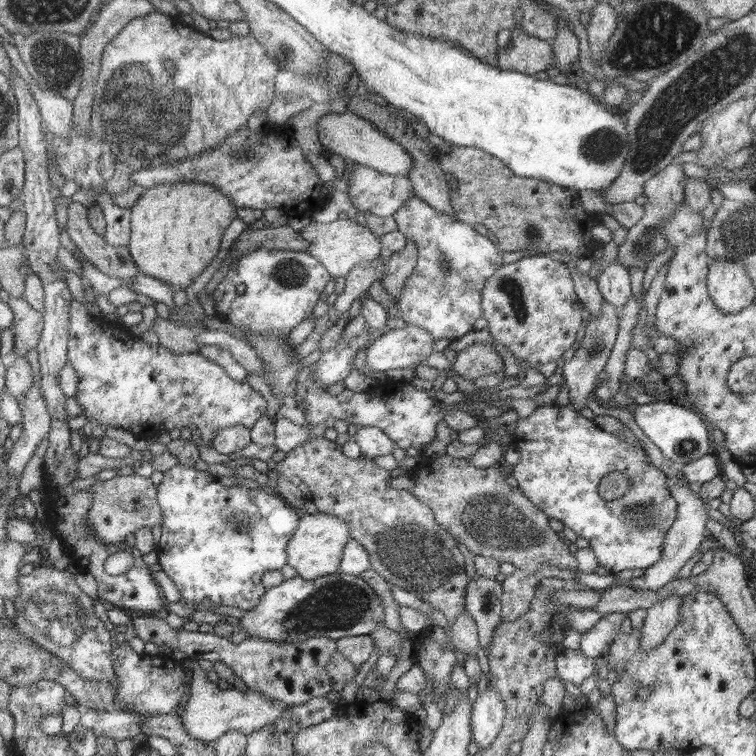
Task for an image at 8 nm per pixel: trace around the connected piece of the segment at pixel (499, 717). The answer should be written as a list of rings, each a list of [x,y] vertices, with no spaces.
[[[491,685],[478,694],[472,707],[473,739],[479,750],[488,748],[505,723],[506,707],[498,691]]]

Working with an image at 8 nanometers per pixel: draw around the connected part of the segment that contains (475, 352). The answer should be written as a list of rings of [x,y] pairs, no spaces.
[[[475,342],[452,354],[452,365],[456,375],[468,381],[475,381],[480,376],[498,373],[505,369],[505,361],[491,345]]]

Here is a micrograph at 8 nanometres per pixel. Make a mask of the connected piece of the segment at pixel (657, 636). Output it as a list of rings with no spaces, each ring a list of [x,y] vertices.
[[[670,595],[658,603],[654,603],[647,610],[647,616],[642,626],[642,640],[640,640],[639,651],[648,651],[666,640],[672,630],[678,624],[680,614],[680,602],[682,598],[678,595]]]

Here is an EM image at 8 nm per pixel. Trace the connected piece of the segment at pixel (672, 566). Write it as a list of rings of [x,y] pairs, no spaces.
[[[669,479],[669,491],[673,497],[677,499],[677,516],[673,525],[669,528],[668,533],[665,534],[664,550],[661,552],[661,561],[656,562],[654,566],[646,568],[644,574],[640,578],[632,580],[628,583],[630,587],[646,590],[656,591],[662,589],[674,581],[676,575],[679,574],[681,568],[696,554],[699,550],[702,540],[707,536],[708,528],[708,513],[704,509],[704,503],[698,493],[698,486],[690,482],[684,485],[682,481]]]

